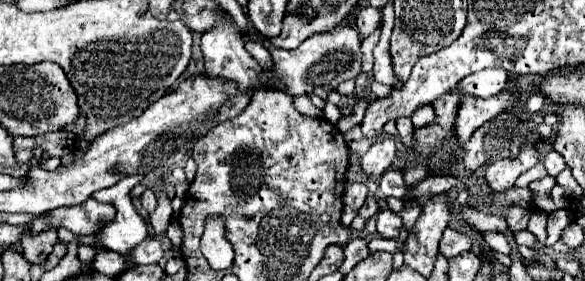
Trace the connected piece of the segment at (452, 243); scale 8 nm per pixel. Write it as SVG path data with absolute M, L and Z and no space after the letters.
M447 228L443 232L443 238L441 238L441 252L451 258L451 256L457 256L465 250L471 250L473 248L473 240L469 238L469 234L461 232L461 230L455 230L455 228Z

